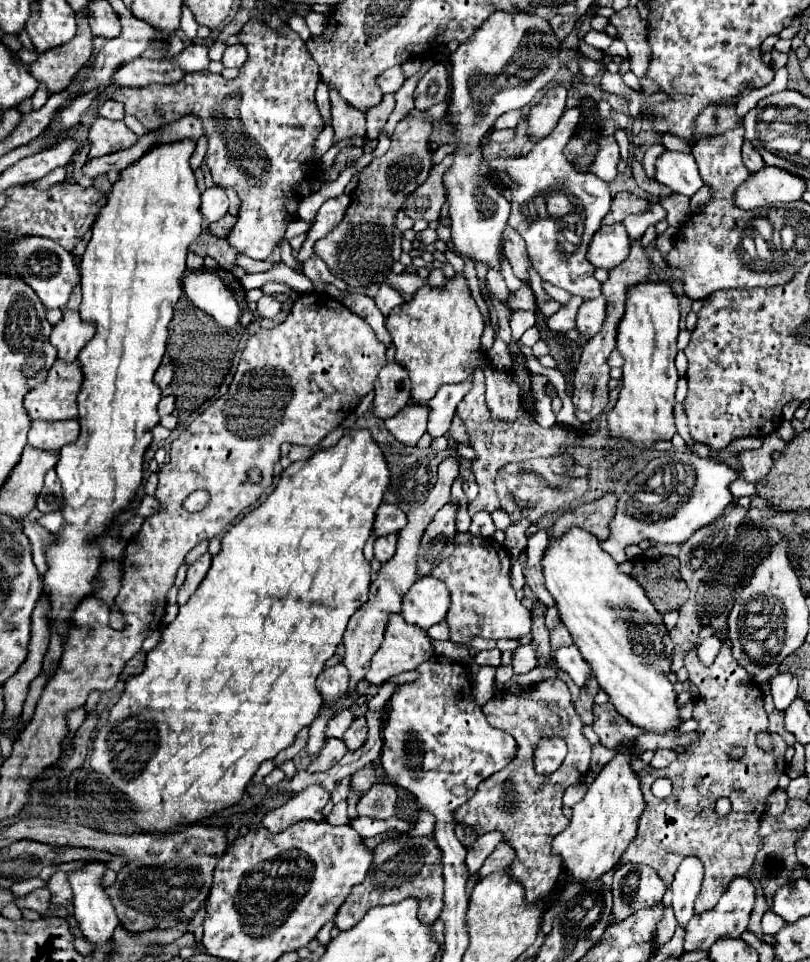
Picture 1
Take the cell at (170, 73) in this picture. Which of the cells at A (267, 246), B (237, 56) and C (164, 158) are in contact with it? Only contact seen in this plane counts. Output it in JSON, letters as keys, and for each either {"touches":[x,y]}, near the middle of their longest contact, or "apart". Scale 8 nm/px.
{"A":{"touches":[151,83]},"B":"apart","C":"apart"}

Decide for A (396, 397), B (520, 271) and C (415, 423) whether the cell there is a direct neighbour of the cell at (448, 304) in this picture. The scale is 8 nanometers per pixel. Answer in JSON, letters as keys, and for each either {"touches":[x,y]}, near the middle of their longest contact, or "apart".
{"A":{"touches":[408,377]},"B":"apart","C":{"touches":[417,404]}}

